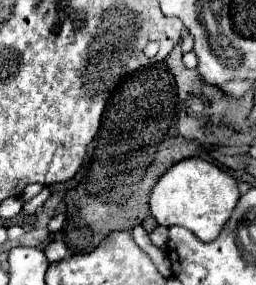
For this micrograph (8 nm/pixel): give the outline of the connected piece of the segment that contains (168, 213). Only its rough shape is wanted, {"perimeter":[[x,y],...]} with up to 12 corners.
{"perimeter":[[188,158],[158,180],[150,212],[212,242],[230,220],[236,180]]}

